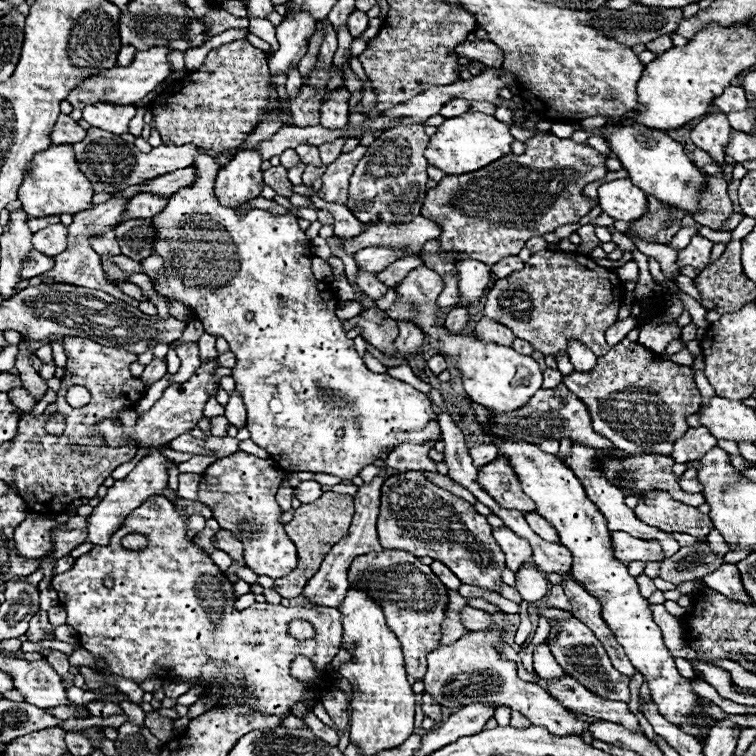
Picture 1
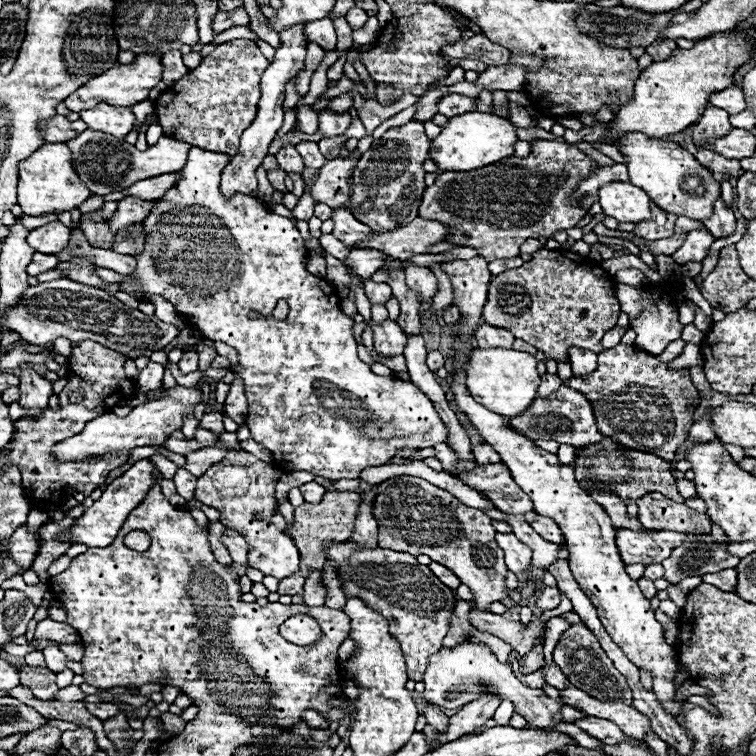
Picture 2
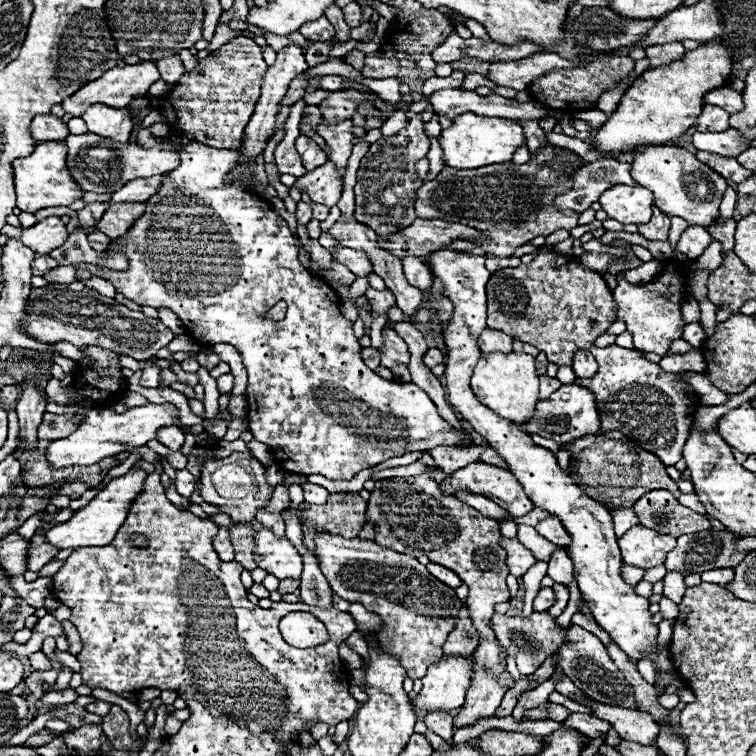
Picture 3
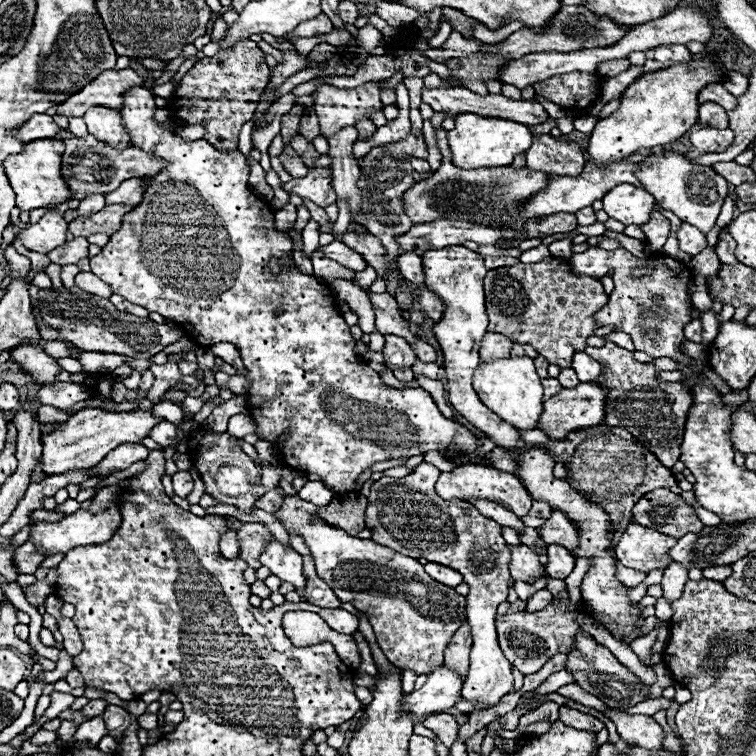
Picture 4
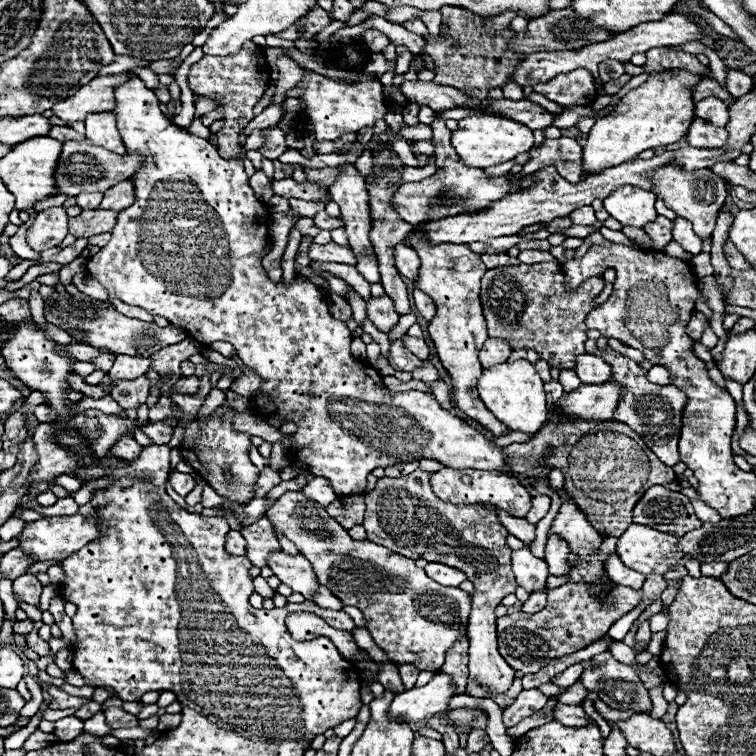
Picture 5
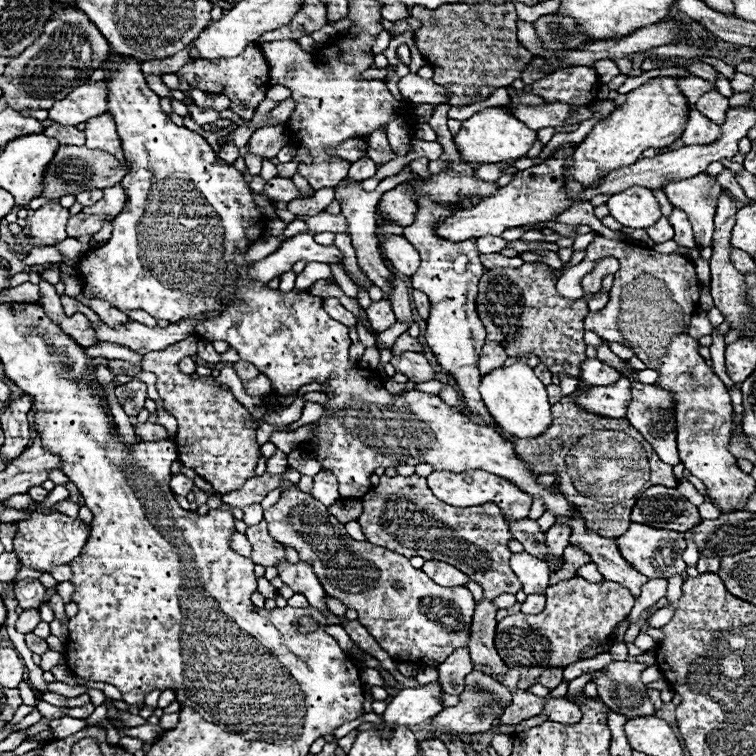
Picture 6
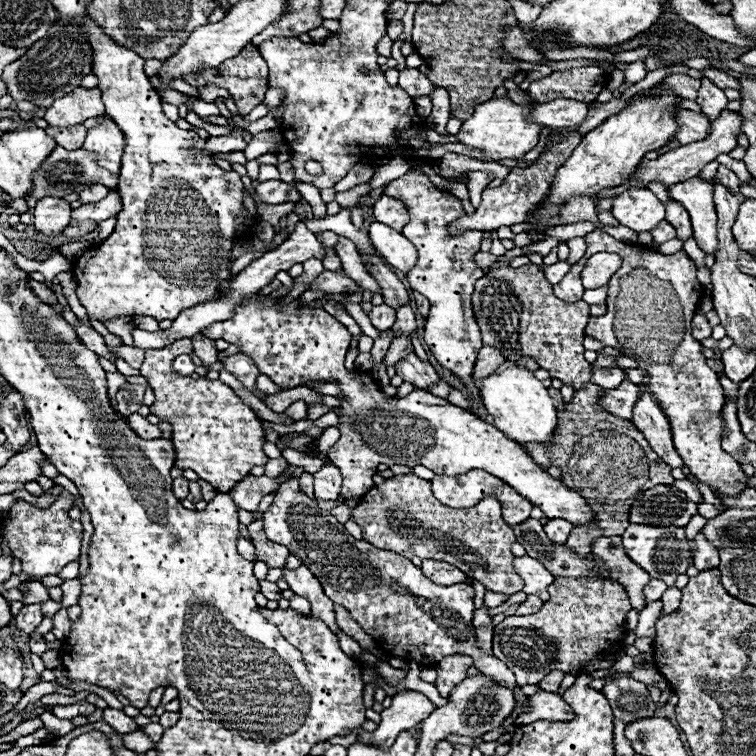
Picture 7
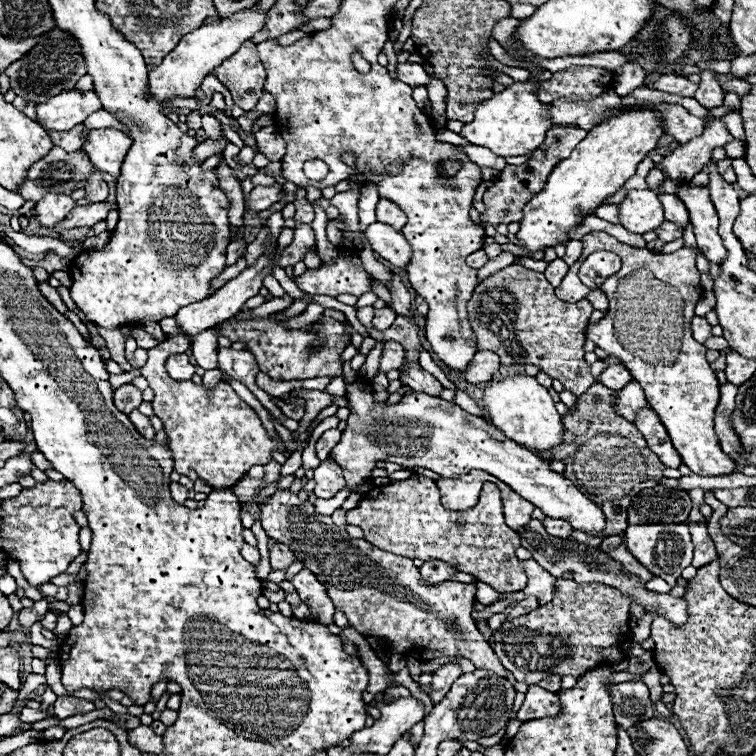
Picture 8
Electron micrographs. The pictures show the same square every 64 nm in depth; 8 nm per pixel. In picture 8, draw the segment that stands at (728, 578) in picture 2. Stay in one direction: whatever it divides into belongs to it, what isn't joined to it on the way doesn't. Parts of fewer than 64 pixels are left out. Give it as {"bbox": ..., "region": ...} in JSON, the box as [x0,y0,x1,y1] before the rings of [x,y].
{"bbox":[686,522,716,568],"region":[[[686,522],[692,534],[692,542],[694,542],[694,560],[692,566],[700,568],[702,564],[710,564],[710,560],[716,560],[716,548],[714,542],[710,540],[708,532],[706,532],[706,522],[696,524],[696,522]]]}

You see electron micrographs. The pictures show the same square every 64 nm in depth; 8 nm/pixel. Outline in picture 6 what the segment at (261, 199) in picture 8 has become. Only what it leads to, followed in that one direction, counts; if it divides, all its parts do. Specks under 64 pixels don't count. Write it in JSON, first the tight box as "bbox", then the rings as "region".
{"bbox":[262,178,302,202],"region":[[[272,178],[264,184],[262,194],[272,202],[290,202],[294,198],[302,198],[298,188],[292,184],[292,180],[286,178]]]}

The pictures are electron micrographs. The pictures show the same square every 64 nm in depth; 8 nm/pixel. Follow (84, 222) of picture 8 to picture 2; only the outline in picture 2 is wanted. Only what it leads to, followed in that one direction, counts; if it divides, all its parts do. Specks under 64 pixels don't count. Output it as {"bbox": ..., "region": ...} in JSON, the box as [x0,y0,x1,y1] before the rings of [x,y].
{"bbox":[124,174,178,200],"region":[[[160,174],[154,178],[146,178],[146,180],[138,180],[132,186],[128,186],[124,192],[128,196],[140,198],[140,200],[156,200],[158,196],[166,194],[166,188],[174,186],[178,180],[178,174]]]}

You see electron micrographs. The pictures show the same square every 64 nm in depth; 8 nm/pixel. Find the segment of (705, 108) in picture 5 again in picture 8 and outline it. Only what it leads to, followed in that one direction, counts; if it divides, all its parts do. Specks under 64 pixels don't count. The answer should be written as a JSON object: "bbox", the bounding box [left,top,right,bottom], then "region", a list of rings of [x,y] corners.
{"bbox":[694,70,724,110],"region":[[[702,70],[700,72],[700,84],[698,84],[698,90],[696,90],[694,98],[708,110],[716,108],[716,106],[722,106],[724,90],[722,90],[722,86],[716,80],[716,72],[714,70]]]}

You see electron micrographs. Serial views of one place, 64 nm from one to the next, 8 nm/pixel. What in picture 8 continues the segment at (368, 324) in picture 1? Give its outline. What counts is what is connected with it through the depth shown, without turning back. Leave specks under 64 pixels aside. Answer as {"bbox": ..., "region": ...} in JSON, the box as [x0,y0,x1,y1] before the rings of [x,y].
{"bbox":[400,364,444,396],"region":[[[410,364],[410,368],[406,368],[404,374],[400,374],[400,380],[408,384],[414,392],[424,392],[428,396],[440,396],[444,388],[432,374],[422,370],[420,364]]]}

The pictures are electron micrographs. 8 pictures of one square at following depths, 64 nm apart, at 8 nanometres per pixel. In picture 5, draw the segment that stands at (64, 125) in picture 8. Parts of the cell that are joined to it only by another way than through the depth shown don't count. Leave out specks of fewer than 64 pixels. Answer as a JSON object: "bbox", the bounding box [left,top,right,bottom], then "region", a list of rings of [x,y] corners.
{"bbox":[52,72,126,124],"region":[[[126,72],[118,76],[96,76],[86,86],[82,86],[74,96],[56,102],[52,106],[52,112],[66,124],[84,122],[86,114],[110,112],[114,110],[114,86],[126,82],[126,78]]]}

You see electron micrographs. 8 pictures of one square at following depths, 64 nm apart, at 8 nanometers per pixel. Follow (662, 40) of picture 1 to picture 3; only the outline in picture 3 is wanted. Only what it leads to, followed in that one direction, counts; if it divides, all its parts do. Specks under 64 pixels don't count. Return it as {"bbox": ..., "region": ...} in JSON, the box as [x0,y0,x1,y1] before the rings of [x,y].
{"bbox":[646,42,686,68],"region":[[[672,42],[672,44],[656,44],[646,48],[646,56],[650,60],[650,68],[658,68],[664,64],[670,64],[674,60],[684,58],[686,48],[680,42]]]}

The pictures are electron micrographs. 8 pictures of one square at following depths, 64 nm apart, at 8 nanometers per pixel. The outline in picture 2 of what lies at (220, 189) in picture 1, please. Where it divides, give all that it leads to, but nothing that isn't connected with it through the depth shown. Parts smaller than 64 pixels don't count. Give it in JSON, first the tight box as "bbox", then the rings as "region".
{"bbox":[220,24,308,196],"region":[[[300,24],[298,28],[286,28],[286,32],[280,34],[282,46],[276,50],[274,60],[270,62],[270,66],[262,74],[262,96],[260,96],[256,118],[254,118],[254,122],[242,134],[242,142],[240,142],[240,150],[238,150],[240,156],[234,156],[230,160],[230,164],[222,172],[220,188],[222,188],[222,192],[226,192],[226,196],[232,196],[234,192],[246,192],[250,196],[256,196],[258,194],[256,168],[262,164],[264,156],[268,154],[270,142],[274,140],[278,128],[282,126],[284,88],[286,88],[288,80],[294,78],[304,68],[304,56],[306,56],[306,42],[308,40],[306,40],[306,36],[302,36],[302,28],[304,28],[304,24]]]}

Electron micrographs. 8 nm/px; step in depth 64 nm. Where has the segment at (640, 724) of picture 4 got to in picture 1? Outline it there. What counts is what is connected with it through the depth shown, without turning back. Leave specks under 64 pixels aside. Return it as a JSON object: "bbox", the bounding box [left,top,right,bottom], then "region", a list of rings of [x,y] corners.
{"bbox":[548,676,640,732],"region":[[[564,676],[562,680],[548,680],[550,694],[564,704],[564,708],[572,712],[582,712],[598,720],[608,720],[614,724],[624,726],[630,732],[640,732],[640,724],[636,714],[628,710],[628,704],[614,702],[614,700],[602,700],[600,696],[594,696],[590,690],[582,688],[574,678]]]}

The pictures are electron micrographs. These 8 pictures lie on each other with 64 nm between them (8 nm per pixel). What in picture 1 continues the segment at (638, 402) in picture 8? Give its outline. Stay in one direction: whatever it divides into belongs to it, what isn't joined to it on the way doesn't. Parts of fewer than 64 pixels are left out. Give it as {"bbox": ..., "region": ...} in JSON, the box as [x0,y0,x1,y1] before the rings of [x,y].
{"bbox":[492,384,626,456],"region":[[[564,384],[552,388],[552,390],[538,390],[530,402],[510,414],[494,414],[494,424],[496,428],[492,428],[492,434],[502,436],[502,438],[510,438],[510,440],[522,440],[522,442],[530,442],[530,444],[540,444],[542,440],[562,440],[562,438],[570,438],[574,444],[584,444],[590,448],[598,448],[610,454],[618,454],[618,456],[626,456],[622,450],[616,450],[614,444],[610,440],[606,440],[604,436],[596,434],[592,428],[592,418],[588,414],[586,404],[576,398]]]}

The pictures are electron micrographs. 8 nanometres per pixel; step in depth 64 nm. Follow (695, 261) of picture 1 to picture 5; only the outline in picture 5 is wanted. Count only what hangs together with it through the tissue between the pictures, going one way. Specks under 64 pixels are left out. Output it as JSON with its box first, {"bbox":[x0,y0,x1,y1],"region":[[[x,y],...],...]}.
{"bbox":[674,216,702,254],"region":[[[676,216],[676,220],[674,220],[674,240],[690,254],[702,252],[702,240],[694,234],[692,224],[682,216]]]}

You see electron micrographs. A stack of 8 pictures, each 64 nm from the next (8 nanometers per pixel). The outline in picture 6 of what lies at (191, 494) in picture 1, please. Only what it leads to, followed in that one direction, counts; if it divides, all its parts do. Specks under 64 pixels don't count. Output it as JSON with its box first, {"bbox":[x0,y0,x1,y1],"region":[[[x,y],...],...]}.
{"bbox":[170,474,194,496],"region":[[[174,474],[170,486],[172,486],[172,492],[174,492],[174,494],[178,494],[178,496],[186,496],[186,494],[192,490],[194,482],[192,482],[190,478],[186,478],[184,474]]]}

